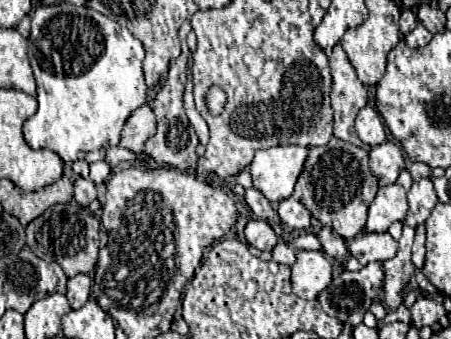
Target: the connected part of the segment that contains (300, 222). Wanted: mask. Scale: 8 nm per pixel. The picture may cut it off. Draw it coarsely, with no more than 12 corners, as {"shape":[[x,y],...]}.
{"shape":[[293,198],[279,202],[279,218],[293,230],[311,226],[309,210]]}

